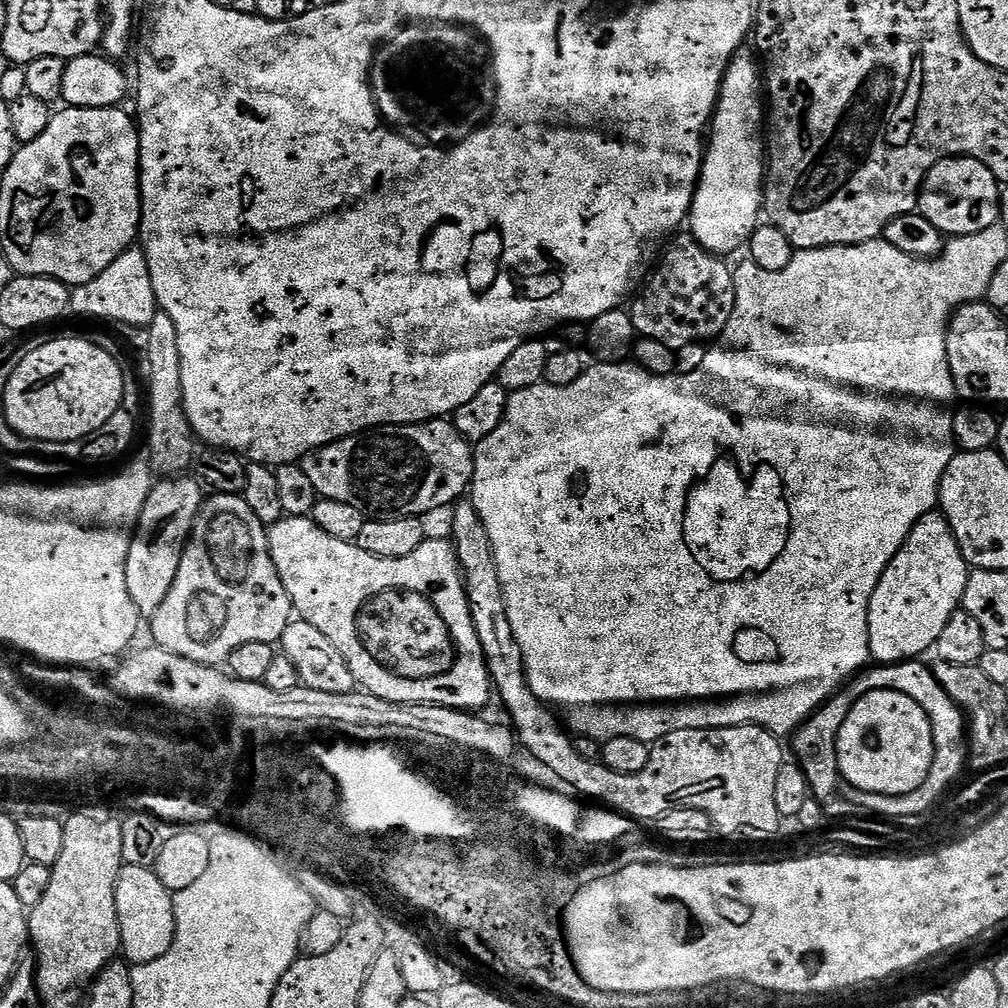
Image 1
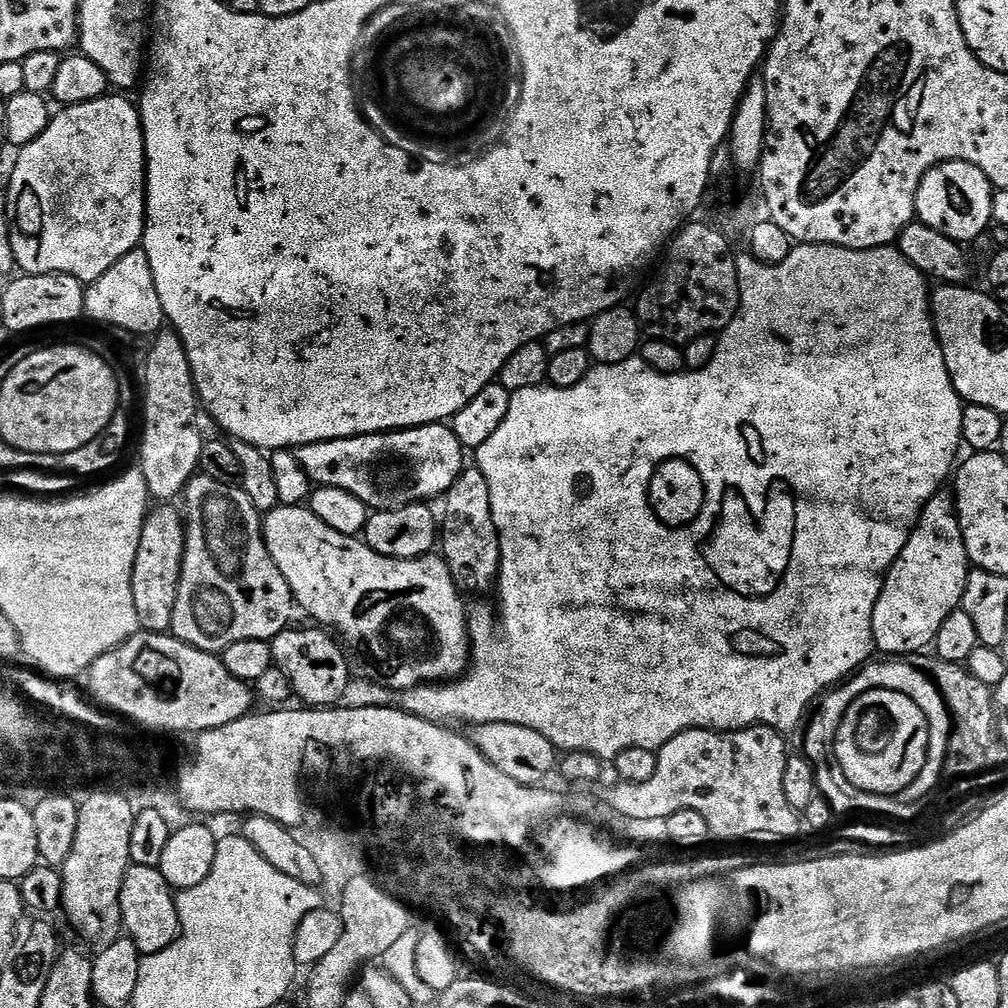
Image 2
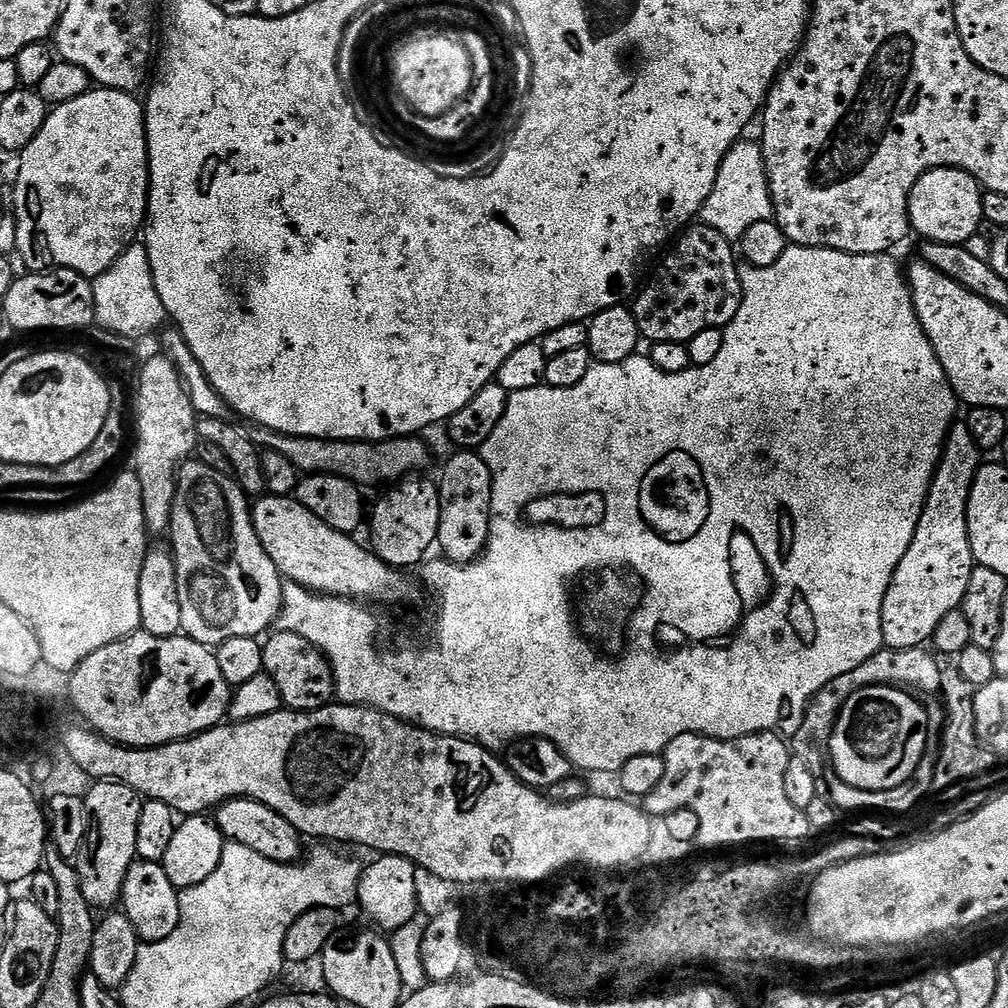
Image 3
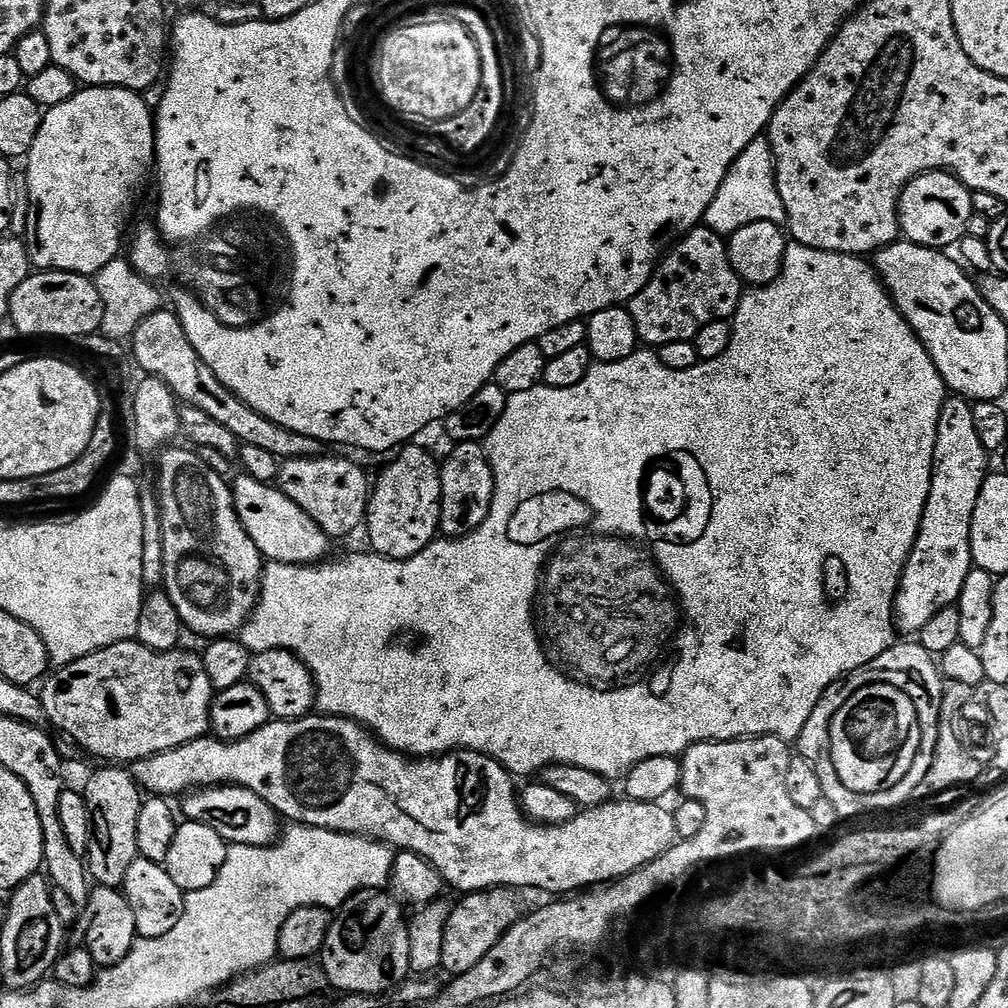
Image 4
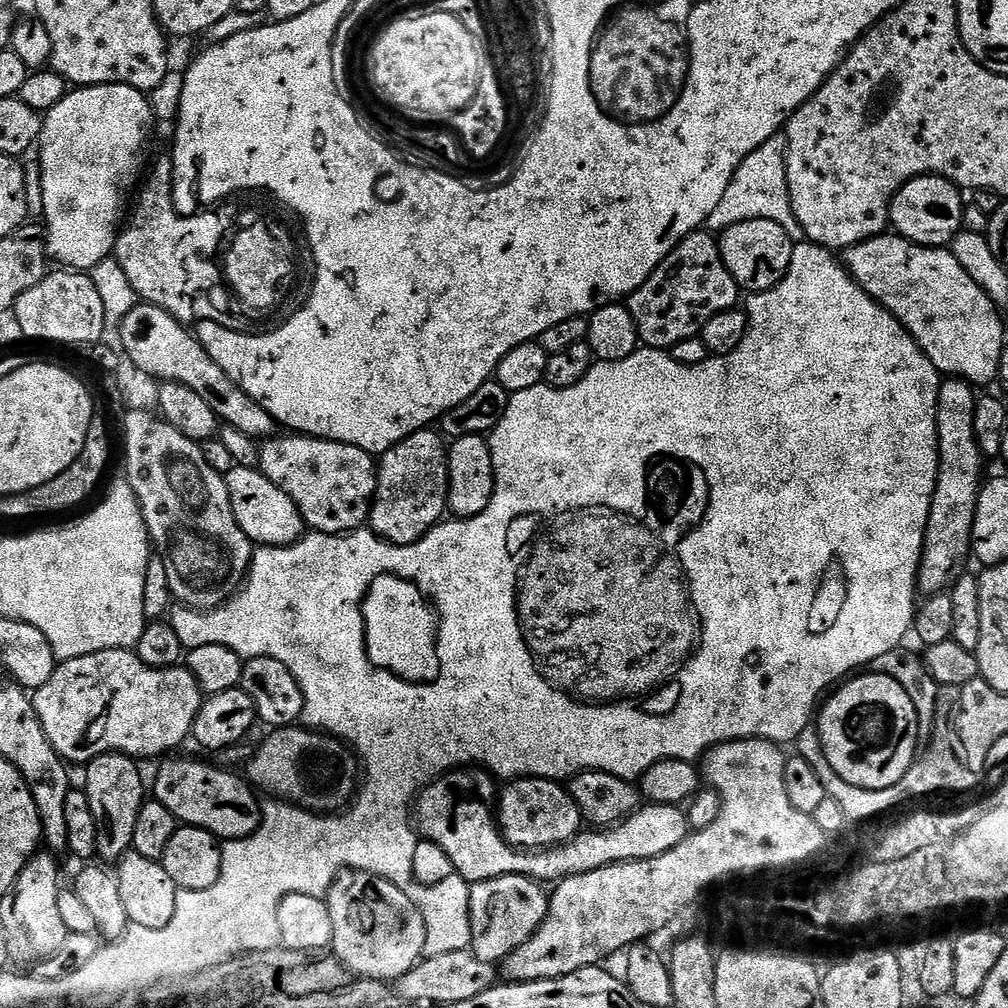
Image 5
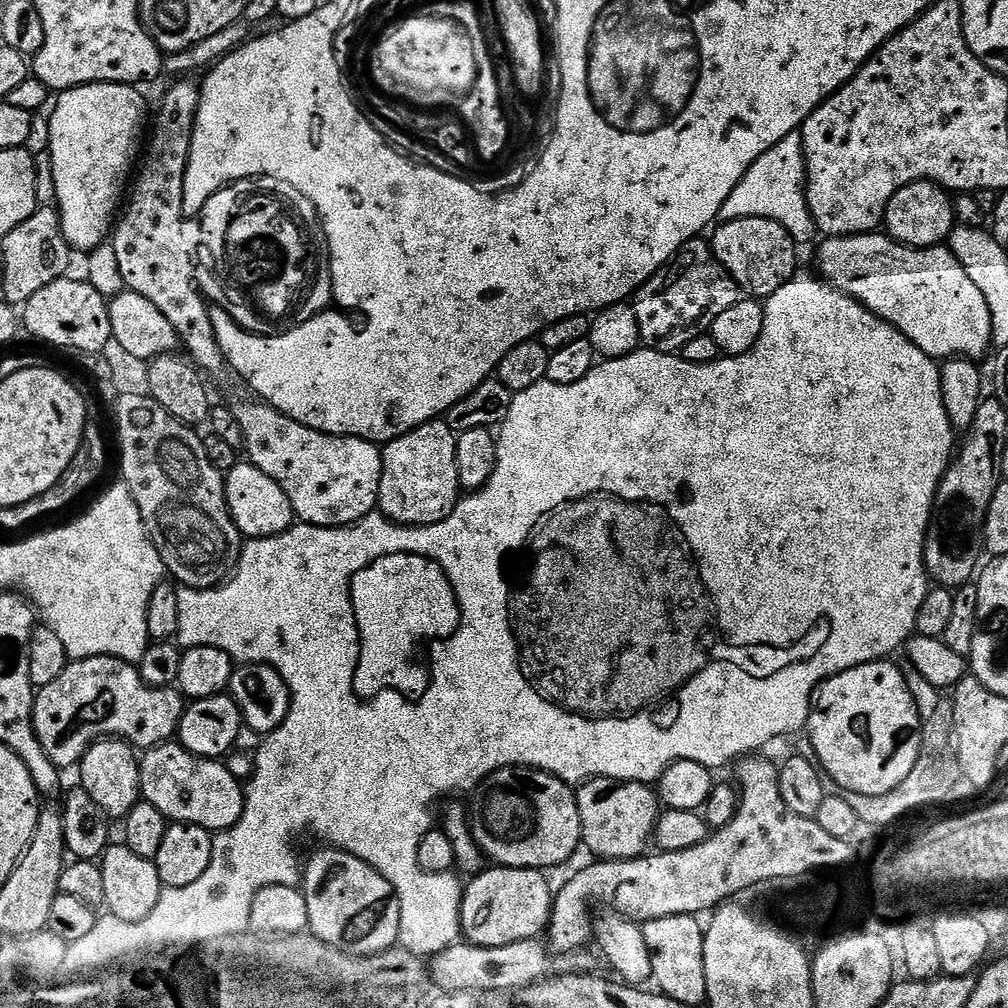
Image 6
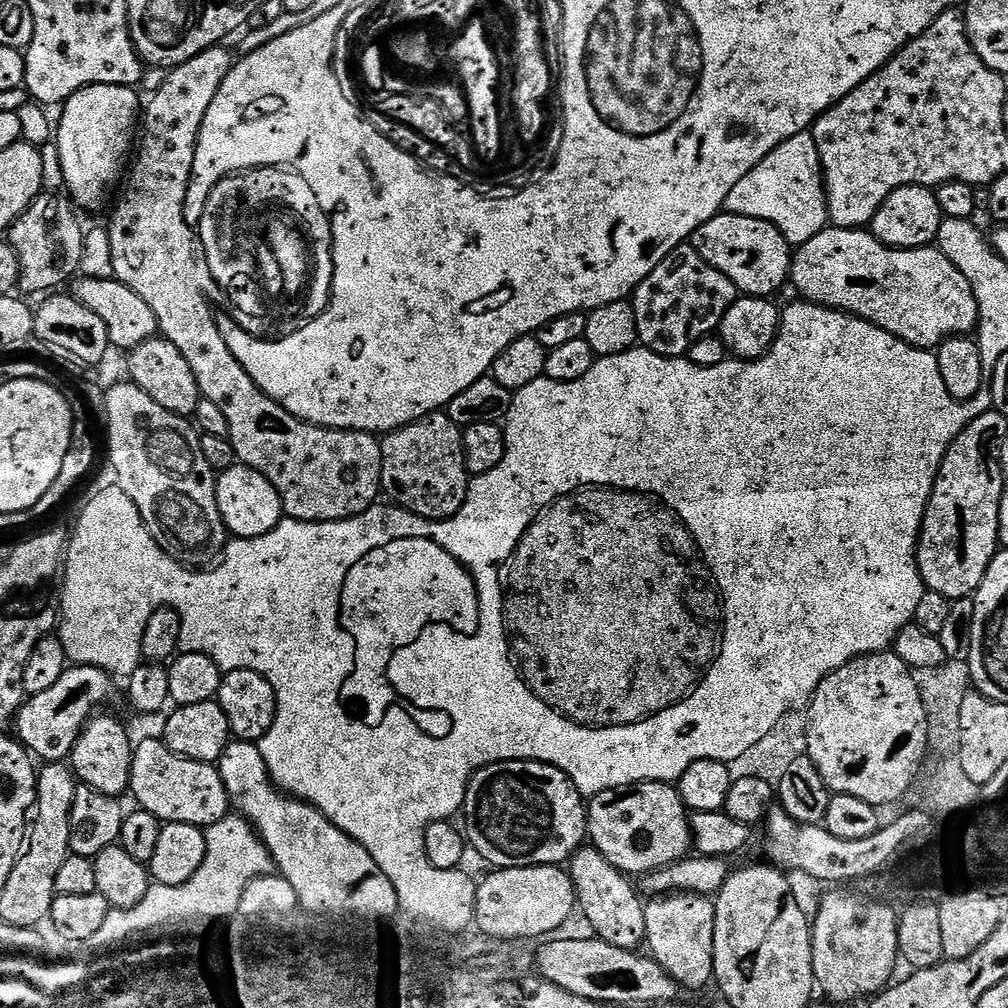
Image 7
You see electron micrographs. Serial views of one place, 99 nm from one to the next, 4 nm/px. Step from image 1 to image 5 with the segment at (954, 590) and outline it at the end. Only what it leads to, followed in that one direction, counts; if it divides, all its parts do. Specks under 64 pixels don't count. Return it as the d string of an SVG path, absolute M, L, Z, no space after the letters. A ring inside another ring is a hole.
M944 378L939 381L936 389L936 433L940 465L930 506L928 529L924 535L924 552L920 556L920 573L916 576L919 591L925 597L944 594L951 589L961 575L960 567L964 564L964 555L969 555L972 546L976 503L985 479L986 463L974 430L977 399L977 389L966 380Z

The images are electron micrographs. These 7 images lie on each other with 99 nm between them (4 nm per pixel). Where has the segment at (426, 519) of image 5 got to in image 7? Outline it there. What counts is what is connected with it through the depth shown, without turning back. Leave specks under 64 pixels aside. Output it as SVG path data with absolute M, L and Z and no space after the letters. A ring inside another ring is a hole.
M447 411L431 412L380 440L383 495L393 505L427 520L449 520L468 497L470 477L464 465L464 434Z

